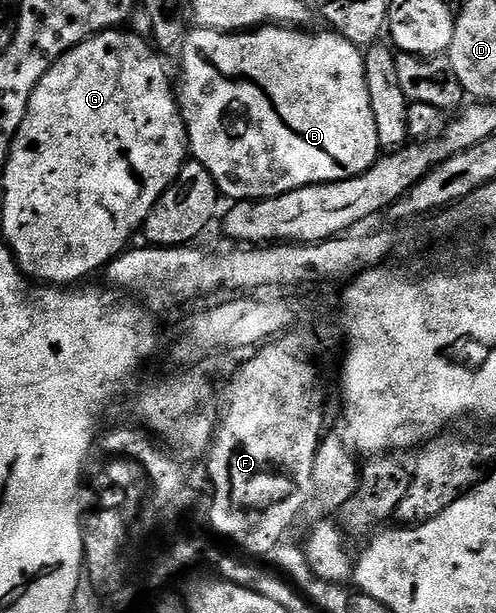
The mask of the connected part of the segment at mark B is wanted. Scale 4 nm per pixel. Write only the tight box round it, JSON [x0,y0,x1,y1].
[177,25,381,203]

